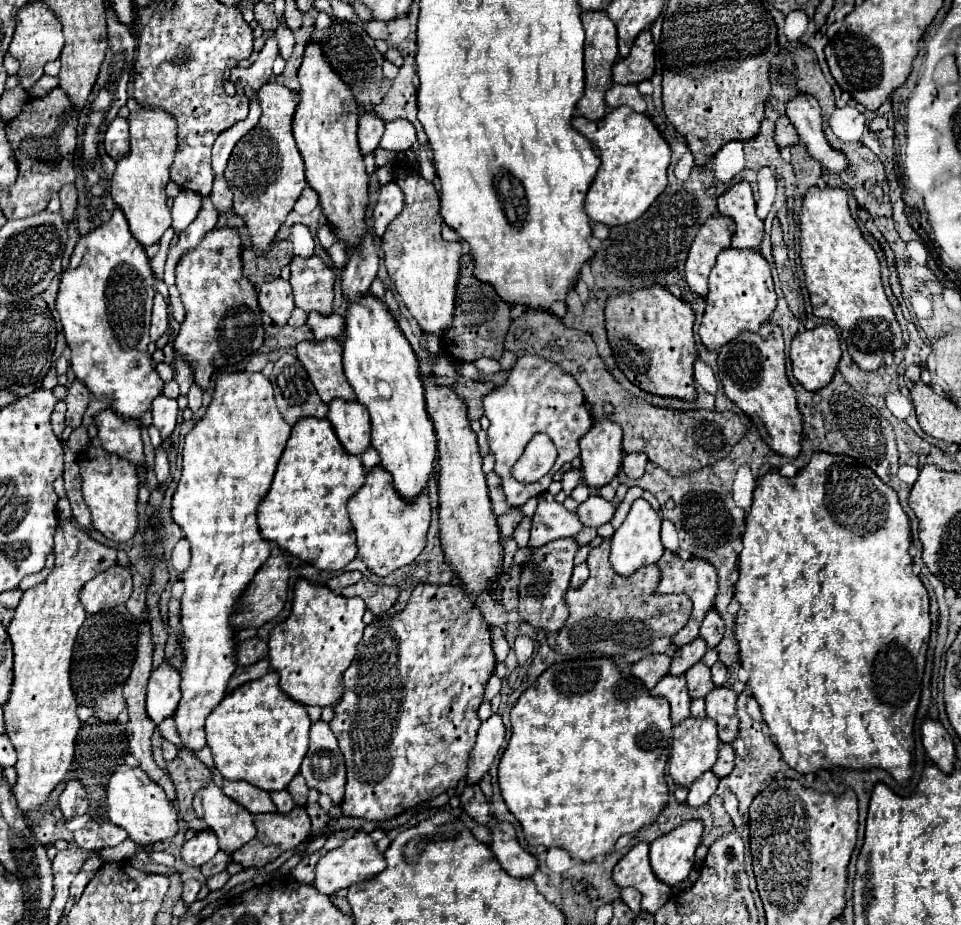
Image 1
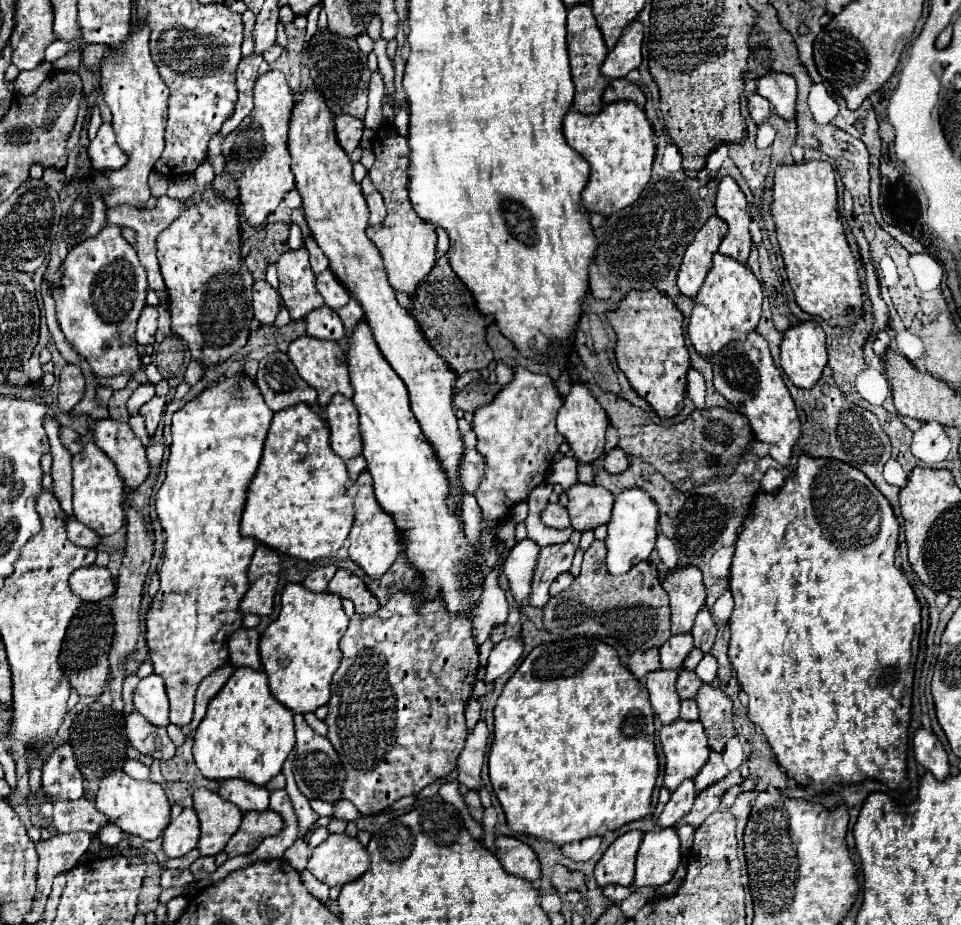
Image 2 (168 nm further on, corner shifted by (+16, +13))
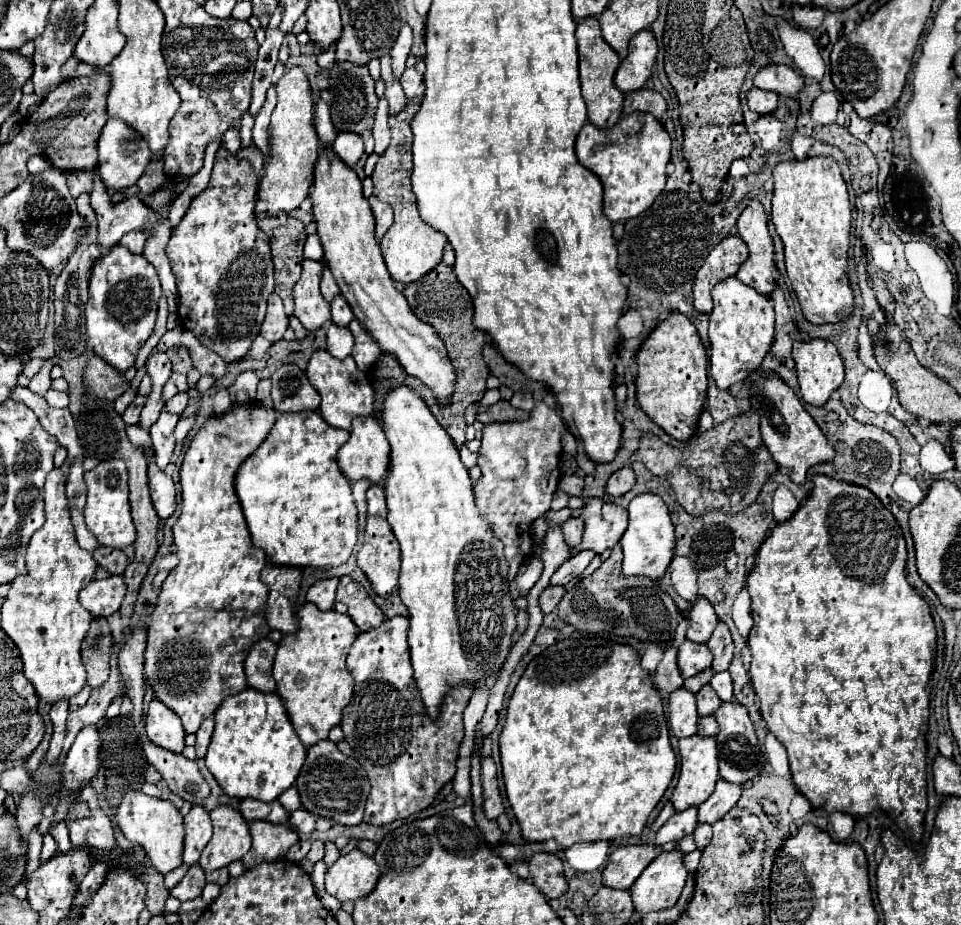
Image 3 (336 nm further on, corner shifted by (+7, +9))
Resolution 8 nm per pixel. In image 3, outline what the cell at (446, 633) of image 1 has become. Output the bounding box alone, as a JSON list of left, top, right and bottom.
[341,617,471,825]

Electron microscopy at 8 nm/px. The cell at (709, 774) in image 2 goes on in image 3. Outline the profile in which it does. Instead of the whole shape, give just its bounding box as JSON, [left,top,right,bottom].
[697,779,741,823]

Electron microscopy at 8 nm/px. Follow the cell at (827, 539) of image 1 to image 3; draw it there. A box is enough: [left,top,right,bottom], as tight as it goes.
[747,475,937,850]

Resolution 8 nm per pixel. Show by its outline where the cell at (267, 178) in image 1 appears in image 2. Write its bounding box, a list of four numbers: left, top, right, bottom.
[222,71,294,227]

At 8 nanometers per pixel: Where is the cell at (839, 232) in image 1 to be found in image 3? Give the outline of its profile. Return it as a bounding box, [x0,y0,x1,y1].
[773,157,853,323]

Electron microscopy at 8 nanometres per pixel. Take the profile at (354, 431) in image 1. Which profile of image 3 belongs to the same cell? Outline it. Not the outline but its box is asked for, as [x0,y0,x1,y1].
[339,417,389,485]

